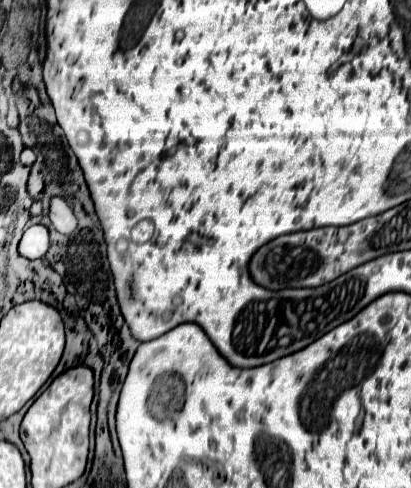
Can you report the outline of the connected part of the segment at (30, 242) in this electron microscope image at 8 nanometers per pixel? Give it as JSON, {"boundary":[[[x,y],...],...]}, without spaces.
{"boundary":[[[31,225],[25,229],[21,241],[19,241],[19,247],[17,247],[17,253],[23,257],[23,259],[39,259],[47,253],[49,249],[49,233],[43,225]]]}

